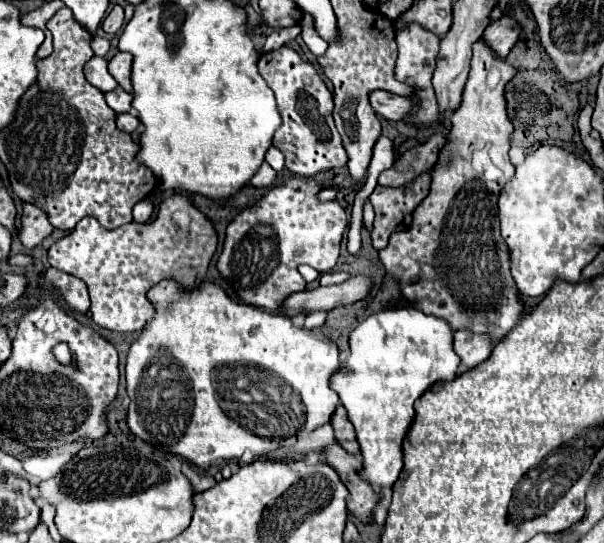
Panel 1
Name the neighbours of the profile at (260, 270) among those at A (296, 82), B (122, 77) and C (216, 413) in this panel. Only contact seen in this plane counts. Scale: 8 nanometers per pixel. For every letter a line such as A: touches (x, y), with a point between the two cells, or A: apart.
A: touches (303, 176)
B: apart
C: touches (257, 307)

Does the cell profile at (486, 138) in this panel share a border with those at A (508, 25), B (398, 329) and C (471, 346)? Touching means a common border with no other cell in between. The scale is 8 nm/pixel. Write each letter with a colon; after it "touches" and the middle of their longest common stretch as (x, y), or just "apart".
A: touches (491, 49)
B: touches (431, 315)
C: touches (476, 333)

